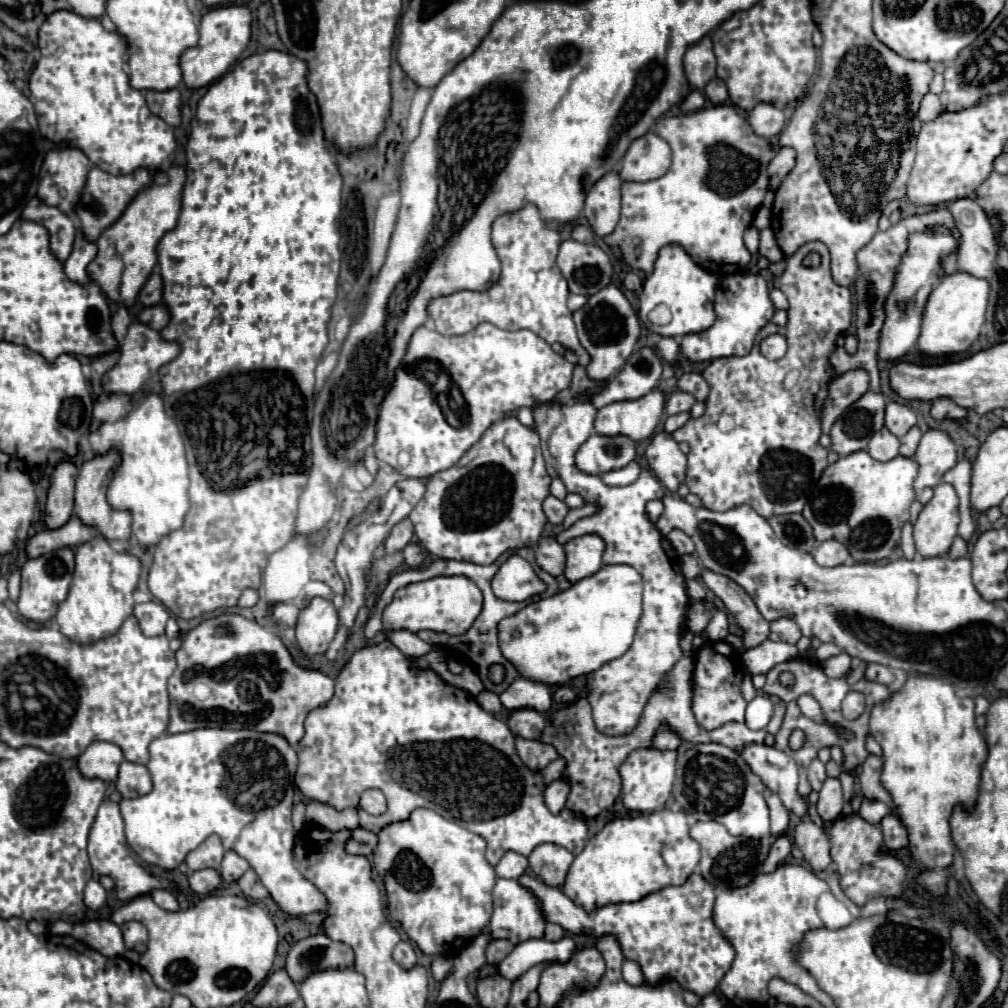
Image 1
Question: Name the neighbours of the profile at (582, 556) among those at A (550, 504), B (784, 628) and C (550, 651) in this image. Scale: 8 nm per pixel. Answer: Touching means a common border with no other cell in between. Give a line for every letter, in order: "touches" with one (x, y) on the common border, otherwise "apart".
A: apart
B: apart
C: touches (588, 576)

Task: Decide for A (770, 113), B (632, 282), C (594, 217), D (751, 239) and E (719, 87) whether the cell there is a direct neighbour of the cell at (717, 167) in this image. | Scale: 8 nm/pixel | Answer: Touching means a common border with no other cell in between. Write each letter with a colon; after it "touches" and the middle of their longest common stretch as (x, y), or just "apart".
A: touches (753, 131)
B: touches (637, 271)
C: touches (619, 215)
D: touches (744, 242)
E: touches (719, 104)

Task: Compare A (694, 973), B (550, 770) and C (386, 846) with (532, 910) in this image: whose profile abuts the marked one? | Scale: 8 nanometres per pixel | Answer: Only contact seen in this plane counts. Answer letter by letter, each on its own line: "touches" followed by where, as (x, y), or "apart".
A: touches (536, 899)
B: apart
C: touches (492, 903)

